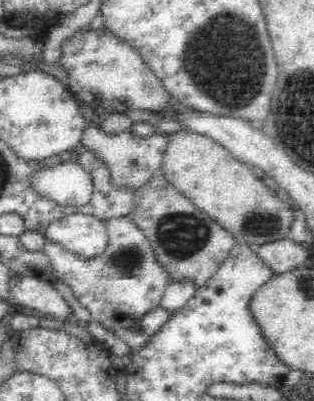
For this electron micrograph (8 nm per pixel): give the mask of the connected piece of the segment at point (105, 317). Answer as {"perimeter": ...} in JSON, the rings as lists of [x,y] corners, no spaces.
{"perimeter":[[[130,215],[105,219],[104,225],[110,235],[107,248],[93,258],[80,258],[51,240],[46,240],[44,254],[51,262],[55,276],[72,289],[79,304],[99,325],[113,333],[131,328],[140,331],[141,318],[160,306],[172,274],[157,259],[145,231],[132,221]]]}

